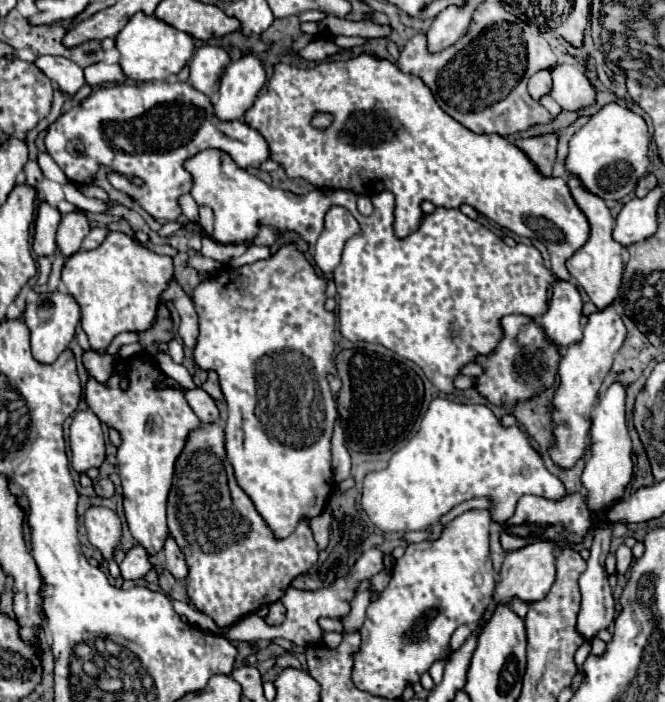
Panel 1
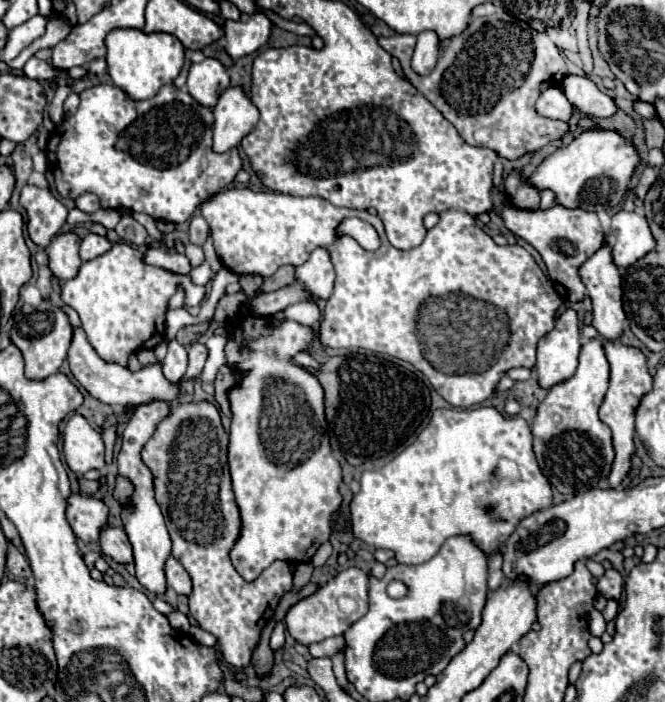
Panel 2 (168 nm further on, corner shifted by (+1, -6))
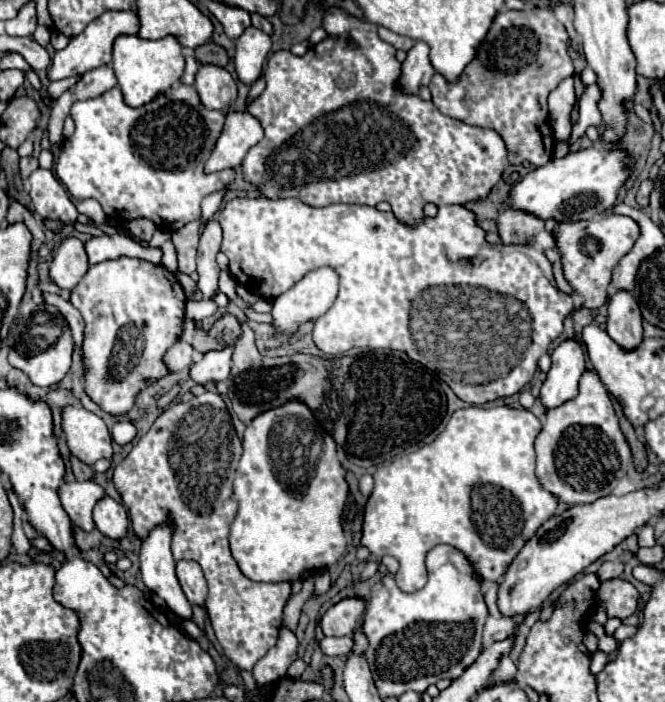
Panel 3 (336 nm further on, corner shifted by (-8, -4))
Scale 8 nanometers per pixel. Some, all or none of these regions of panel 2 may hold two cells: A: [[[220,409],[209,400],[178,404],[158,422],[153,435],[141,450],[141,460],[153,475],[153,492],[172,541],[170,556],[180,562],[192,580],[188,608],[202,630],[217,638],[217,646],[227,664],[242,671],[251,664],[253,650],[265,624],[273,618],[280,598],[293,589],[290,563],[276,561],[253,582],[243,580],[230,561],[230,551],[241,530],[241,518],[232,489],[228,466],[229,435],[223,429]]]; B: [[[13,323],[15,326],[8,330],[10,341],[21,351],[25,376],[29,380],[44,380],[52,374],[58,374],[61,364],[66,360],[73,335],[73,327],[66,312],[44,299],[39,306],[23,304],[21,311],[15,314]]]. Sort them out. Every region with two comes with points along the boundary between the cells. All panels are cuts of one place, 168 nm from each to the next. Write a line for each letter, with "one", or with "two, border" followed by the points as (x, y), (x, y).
A: one
B: one

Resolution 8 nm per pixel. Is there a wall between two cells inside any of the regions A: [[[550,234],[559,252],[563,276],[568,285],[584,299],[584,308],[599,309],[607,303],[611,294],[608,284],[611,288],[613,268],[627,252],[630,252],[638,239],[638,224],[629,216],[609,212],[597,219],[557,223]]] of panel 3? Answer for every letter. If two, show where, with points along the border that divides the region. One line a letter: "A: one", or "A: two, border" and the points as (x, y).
A: one

